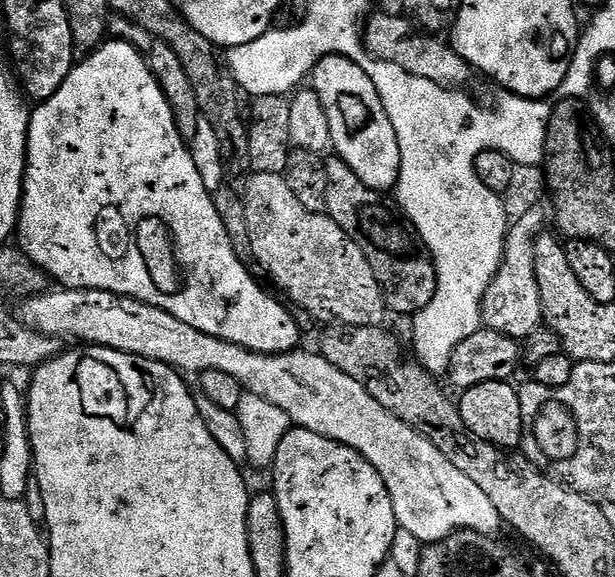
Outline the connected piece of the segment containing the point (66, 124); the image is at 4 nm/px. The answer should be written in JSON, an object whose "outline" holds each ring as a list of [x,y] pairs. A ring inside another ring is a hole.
{"outline":[[[110,38],[99,44],[93,52],[75,63],[68,78],[60,86],[60,90],[52,94],[52,98],[41,101],[31,111],[30,129],[26,135],[26,173],[22,179],[22,206],[18,209],[16,244],[24,254],[28,254],[32,262],[36,262],[36,266],[47,272],[51,281],[57,282],[61,287],[95,288],[139,300],[180,318],[180,322],[188,322],[188,326],[196,326],[196,330],[204,334],[212,334],[212,338],[239,344],[260,354],[292,352],[299,347],[300,333],[293,321],[291,309],[285,303],[277,304],[250,277],[247,265],[236,254],[228,238],[228,230],[224,230],[224,222],[220,222],[220,214],[216,214],[214,197],[200,179],[196,162],[192,162],[187,141],[182,139],[180,130],[176,130],[172,106],[168,106],[168,98],[164,98],[164,90],[160,90],[147,57],[128,41]]]}

